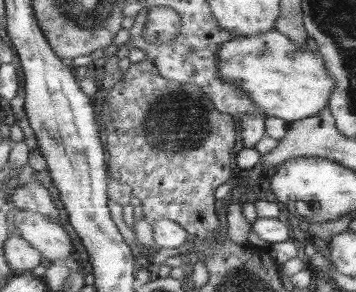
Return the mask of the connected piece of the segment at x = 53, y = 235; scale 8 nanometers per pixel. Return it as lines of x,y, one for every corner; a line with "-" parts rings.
37,212
24,213
23,223
17,227
20,236
41,251
43,257
55,263
73,253
73,240
61,224

